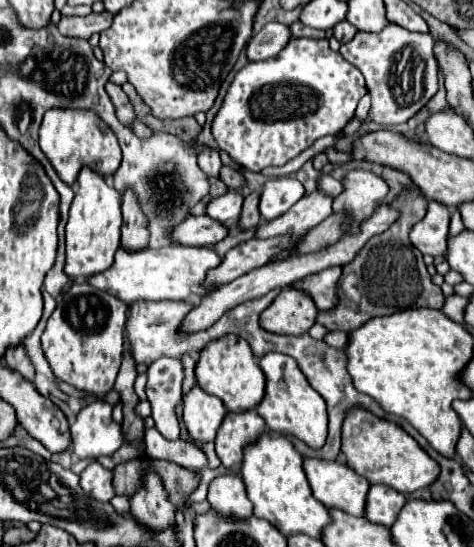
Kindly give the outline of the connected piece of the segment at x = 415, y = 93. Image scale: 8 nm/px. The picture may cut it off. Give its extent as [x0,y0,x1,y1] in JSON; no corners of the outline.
[340,23,438,125]

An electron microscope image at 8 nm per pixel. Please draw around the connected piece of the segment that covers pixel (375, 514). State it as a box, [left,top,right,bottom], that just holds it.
[364,485,404,527]

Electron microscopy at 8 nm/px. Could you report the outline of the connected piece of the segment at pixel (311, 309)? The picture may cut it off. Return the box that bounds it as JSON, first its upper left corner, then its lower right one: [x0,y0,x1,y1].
[260,287,318,335]

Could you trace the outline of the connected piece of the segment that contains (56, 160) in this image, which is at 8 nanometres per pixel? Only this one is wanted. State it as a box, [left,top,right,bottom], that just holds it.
[40,109,122,185]

